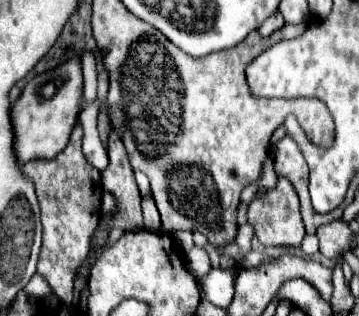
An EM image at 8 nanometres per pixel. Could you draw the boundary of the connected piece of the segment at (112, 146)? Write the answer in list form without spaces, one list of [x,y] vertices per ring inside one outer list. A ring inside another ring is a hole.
[[[110,130],[108,136],[108,158],[110,164],[102,172],[102,186],[112,192],[118,202],[120,210],[114,220],[106,220],[104,224],[110,229],[121,227],[125,231],[136,231],[144,227],[141,210],[141,194],[135,180],[134,172],[128,162],[126,148],[116,134],[116,130]]]

